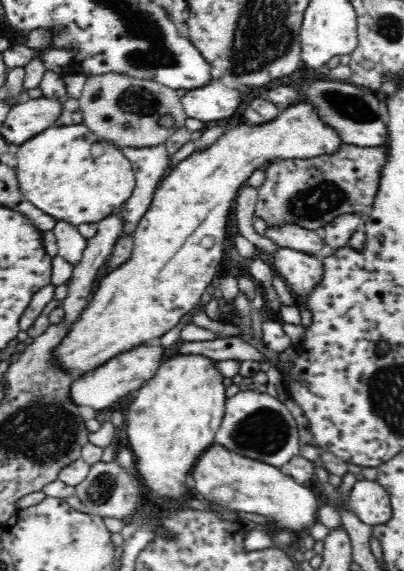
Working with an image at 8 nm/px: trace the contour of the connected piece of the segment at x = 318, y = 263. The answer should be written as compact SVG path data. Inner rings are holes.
M280 247L272 257L273 268L295 294L304 302L319 286L325 274L322 259L310 254Z

